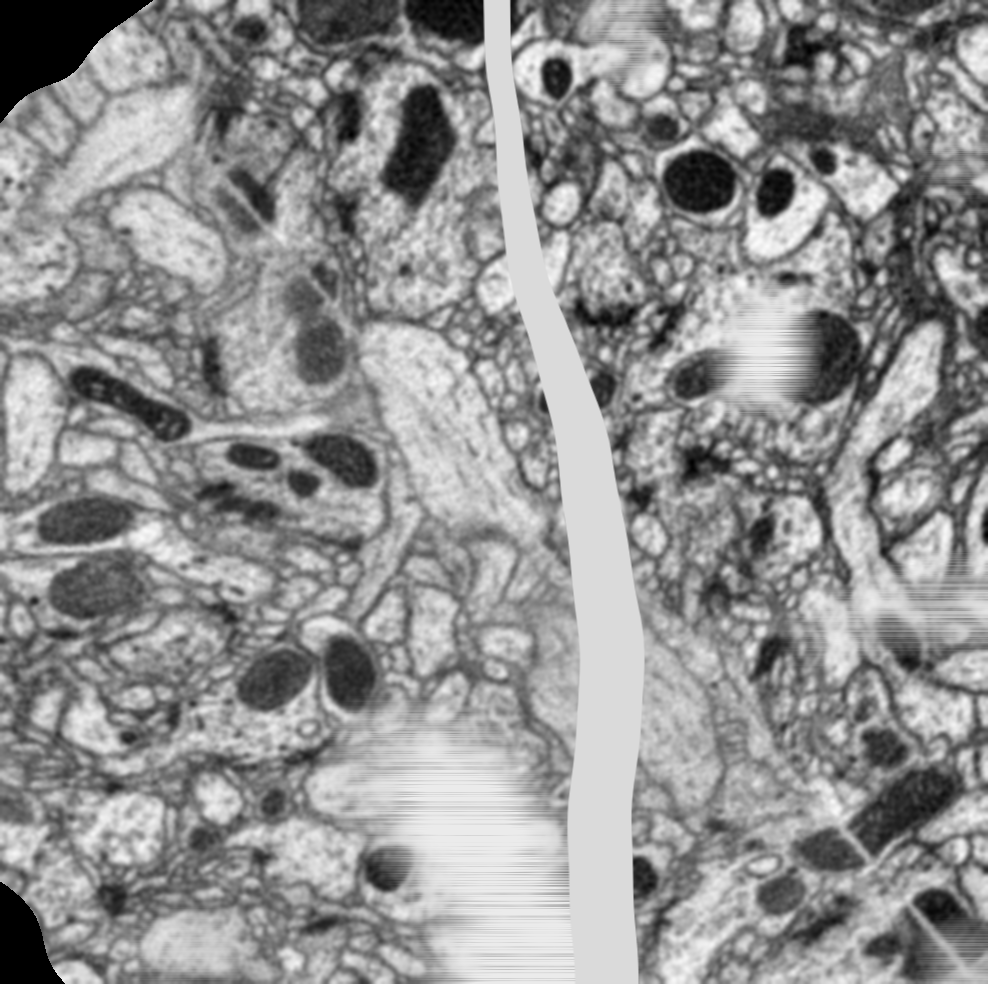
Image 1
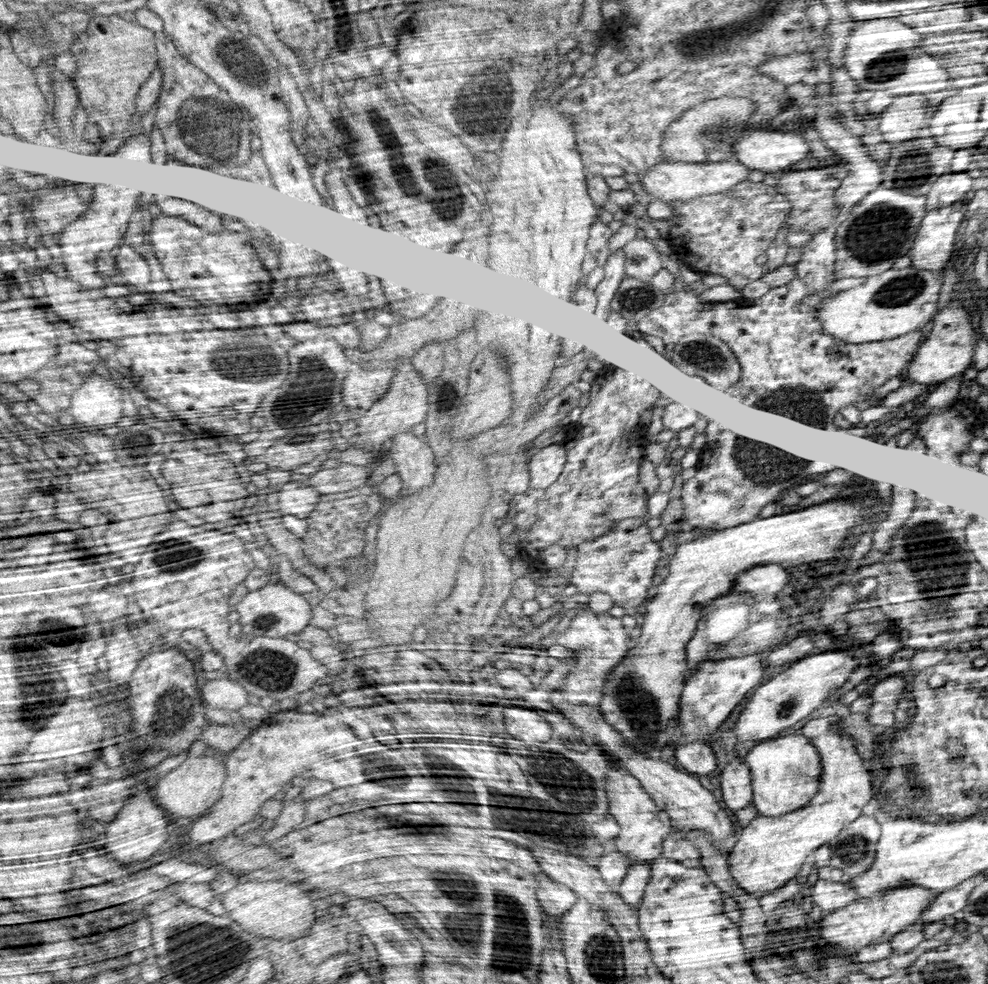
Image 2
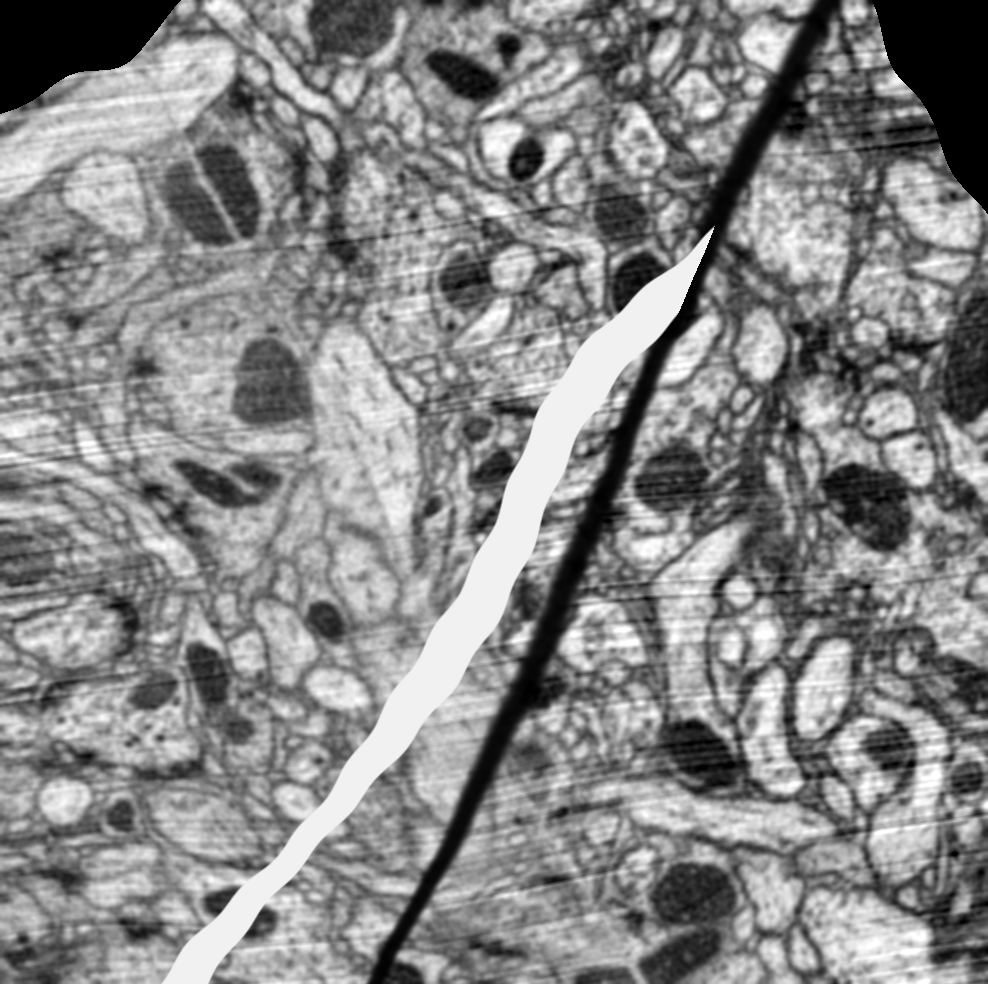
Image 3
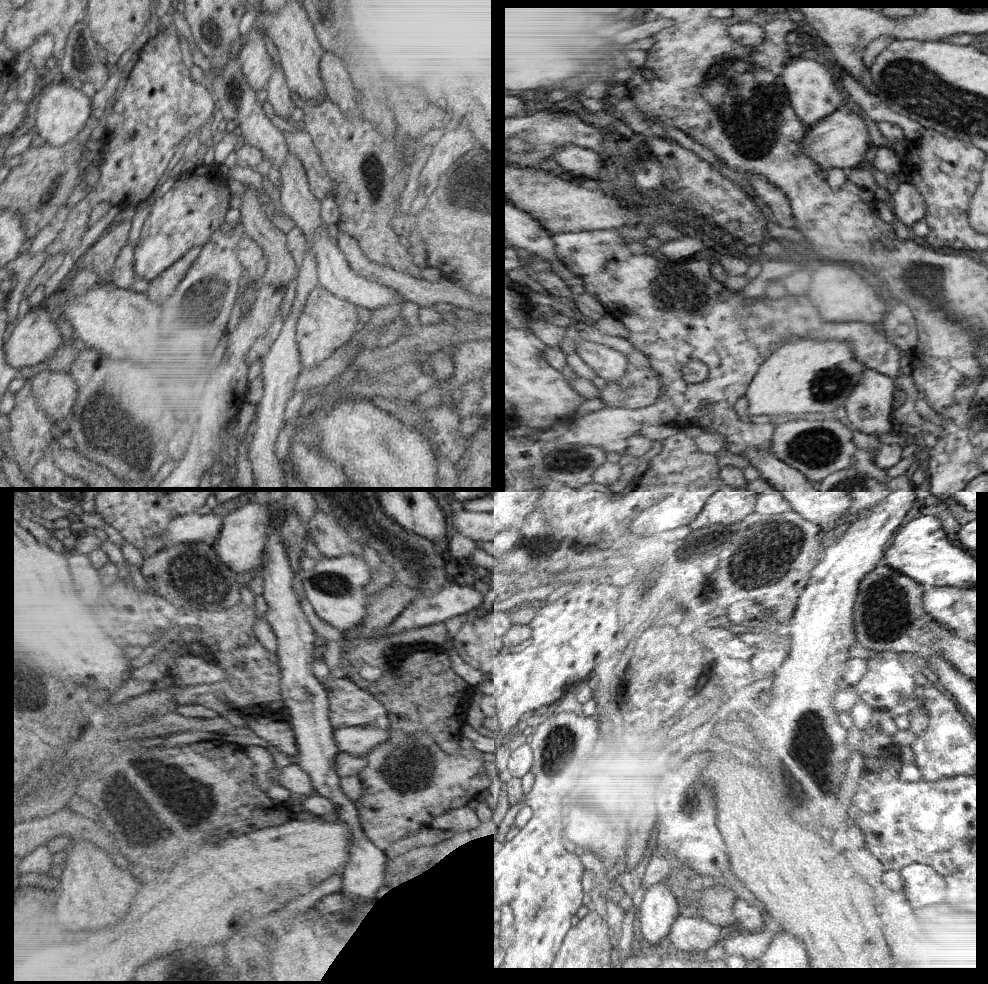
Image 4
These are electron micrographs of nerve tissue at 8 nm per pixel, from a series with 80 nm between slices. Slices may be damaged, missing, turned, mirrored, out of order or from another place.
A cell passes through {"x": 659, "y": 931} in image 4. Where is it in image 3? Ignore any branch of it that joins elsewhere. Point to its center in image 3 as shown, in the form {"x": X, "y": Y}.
{"x": 297, "y": 804}

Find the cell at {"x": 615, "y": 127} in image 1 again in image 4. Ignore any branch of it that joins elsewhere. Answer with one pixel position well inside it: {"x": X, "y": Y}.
{"x": 329, "y": 535}

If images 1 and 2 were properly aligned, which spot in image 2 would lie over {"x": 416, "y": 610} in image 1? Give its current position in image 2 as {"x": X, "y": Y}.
{"x": 396, "y": 400}

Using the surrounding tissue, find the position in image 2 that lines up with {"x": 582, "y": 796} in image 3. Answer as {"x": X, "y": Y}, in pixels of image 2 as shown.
{"x": 509, "y": 647}

